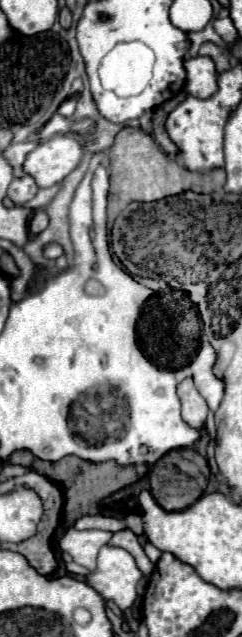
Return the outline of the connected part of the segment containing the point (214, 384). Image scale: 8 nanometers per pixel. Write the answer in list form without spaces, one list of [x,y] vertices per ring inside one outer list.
[[[203,340],[199,354],[191,364],[191,376],[193,376],[195,388],[207,400],[211,410],[219,408],[221,398],[223,398],[223,390],[225,390],[223,380],[219,376],[215,376],[215,372],[213,372],[215,360],[217,360],[217,356],[215,356],[213,346]]]

